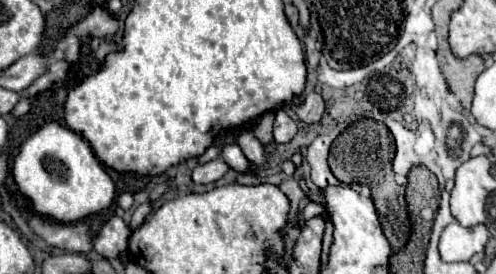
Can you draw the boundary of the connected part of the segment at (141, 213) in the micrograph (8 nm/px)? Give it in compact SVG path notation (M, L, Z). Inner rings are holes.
M139 206L134 214L132 215L131 221L129 223L129 228L135 230L139 228L145 221L145 218L150 214L151 210L145 206Z

